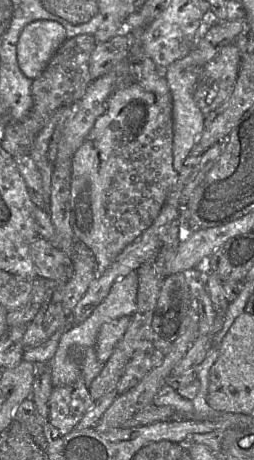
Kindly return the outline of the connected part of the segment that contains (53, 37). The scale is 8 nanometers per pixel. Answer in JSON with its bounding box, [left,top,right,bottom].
[16,21,66,82]

